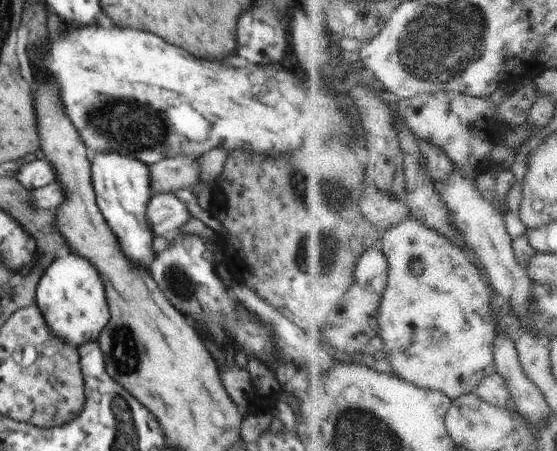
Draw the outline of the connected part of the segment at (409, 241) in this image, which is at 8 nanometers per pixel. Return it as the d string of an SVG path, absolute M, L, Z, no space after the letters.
M411 217L408 221L392 226L387 231L384 231L383 234L383 250L387 253L391 263L391 274L389 286L381 306L379 321L381 330L379 335L385 341L385 346L382 350L385 352L386 361L389 361L393 367L392 373L401 376L402 379L408 380L410 383L415 383L418 387L447 393L453 401L460 399L463 395L476 392L484 379L497 371L495 351L496 344L498 344L499 327L495 322L495 315L492 313L492 295L494 295L494 291L490 287L478 287L480 273L478 273L478 269L468 269L468 252L458 249L451 239L442 235L439 231L430 229L428 225L420 220Z

